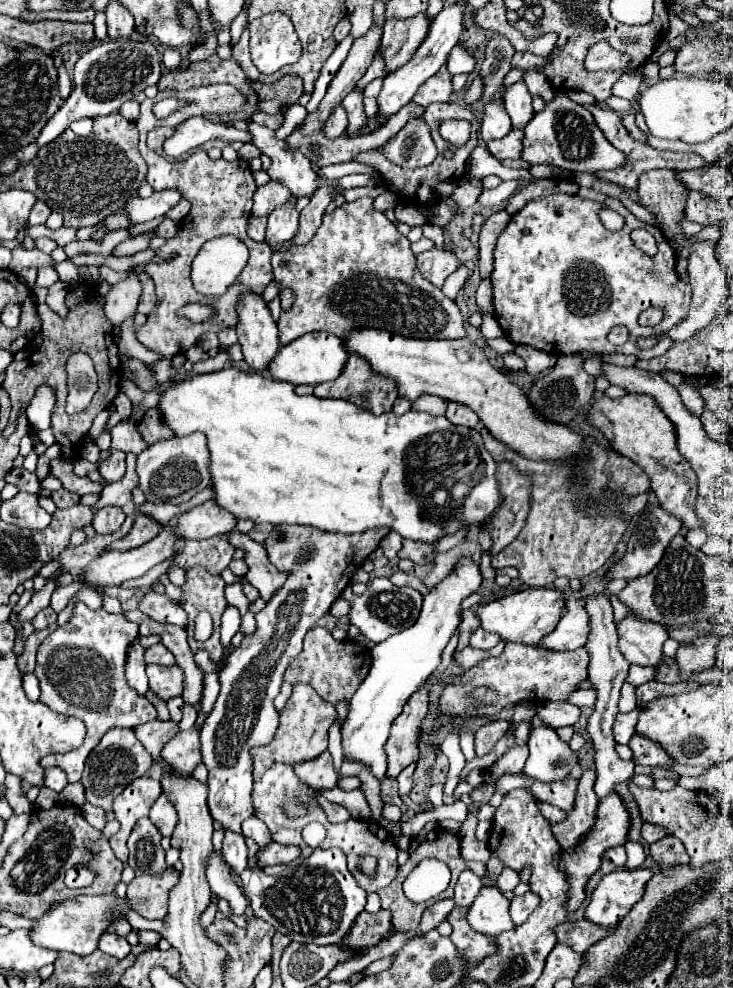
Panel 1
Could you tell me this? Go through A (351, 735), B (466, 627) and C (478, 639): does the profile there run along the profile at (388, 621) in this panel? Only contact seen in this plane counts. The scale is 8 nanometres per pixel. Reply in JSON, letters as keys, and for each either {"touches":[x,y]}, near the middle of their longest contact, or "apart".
{"A":{"touches":[407,627]},"B":"apart","C":"apart"}

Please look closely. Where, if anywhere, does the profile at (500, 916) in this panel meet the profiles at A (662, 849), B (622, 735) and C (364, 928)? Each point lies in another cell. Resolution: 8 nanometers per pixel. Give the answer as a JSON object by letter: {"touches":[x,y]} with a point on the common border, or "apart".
{"A":"apart","B":"apart","C":"apart"}

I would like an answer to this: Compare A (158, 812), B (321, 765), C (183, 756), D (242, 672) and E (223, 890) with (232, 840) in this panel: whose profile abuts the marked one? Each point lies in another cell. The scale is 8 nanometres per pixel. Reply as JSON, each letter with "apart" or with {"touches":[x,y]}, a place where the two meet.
{"A":"apart","B":"apart","C":"apart","D":{"touches":[232,830]},"E":{"touches":[224,859]}}

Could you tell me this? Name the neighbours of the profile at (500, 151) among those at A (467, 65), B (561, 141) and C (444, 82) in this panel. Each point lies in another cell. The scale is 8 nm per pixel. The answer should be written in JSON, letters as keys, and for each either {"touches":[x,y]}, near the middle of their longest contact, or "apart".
{"A":"apart","B":{"touches":[523,143]},"C":"apart"}

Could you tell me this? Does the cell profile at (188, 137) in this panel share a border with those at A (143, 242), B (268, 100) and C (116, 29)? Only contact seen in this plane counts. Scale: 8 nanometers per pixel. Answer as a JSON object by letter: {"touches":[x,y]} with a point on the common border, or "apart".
{"A":"apart","B":"apart","C":"apart"}

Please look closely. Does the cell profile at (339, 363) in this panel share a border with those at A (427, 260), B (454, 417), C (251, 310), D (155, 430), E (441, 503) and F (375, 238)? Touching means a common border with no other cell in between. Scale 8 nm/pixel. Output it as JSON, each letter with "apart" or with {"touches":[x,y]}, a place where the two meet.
{"A":"apart","B":"apart","C":{"touches":[273,358]},"D":"apart","E":{"touches":[280,380]},"F":{"touches":[314,331]}}

